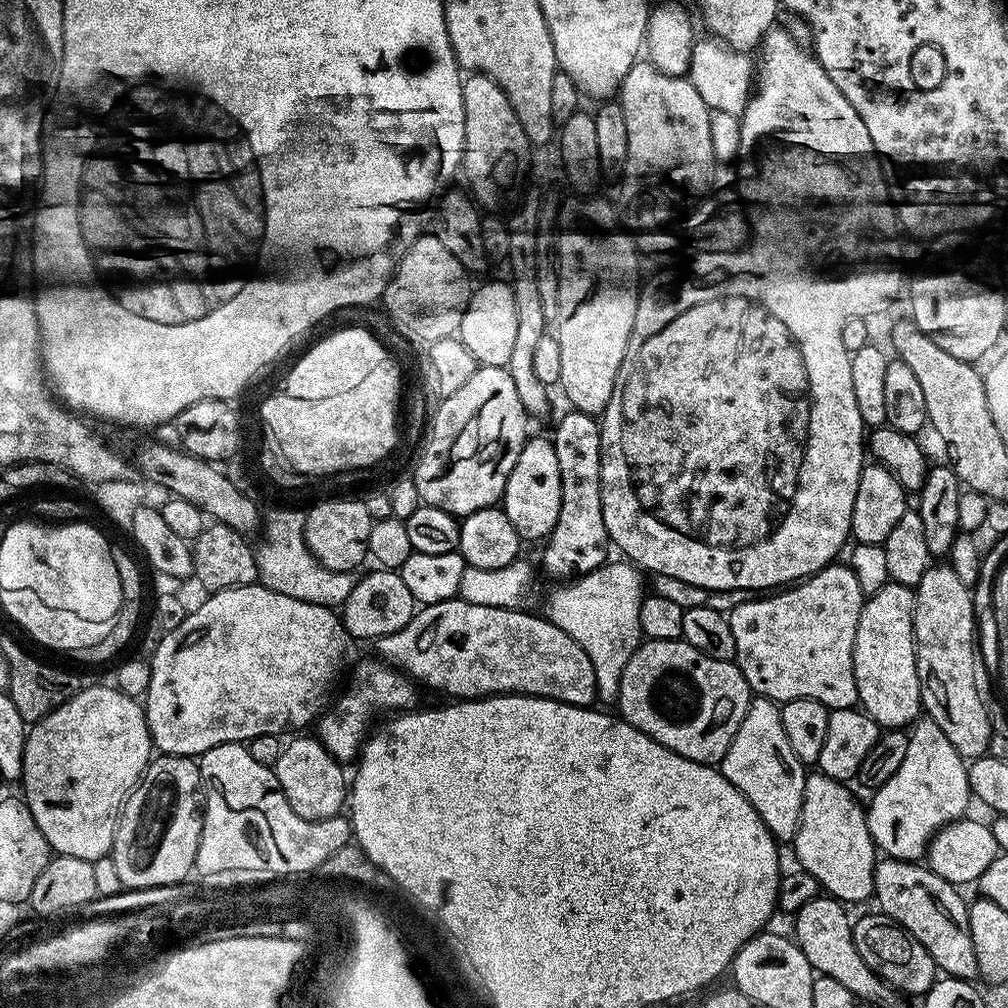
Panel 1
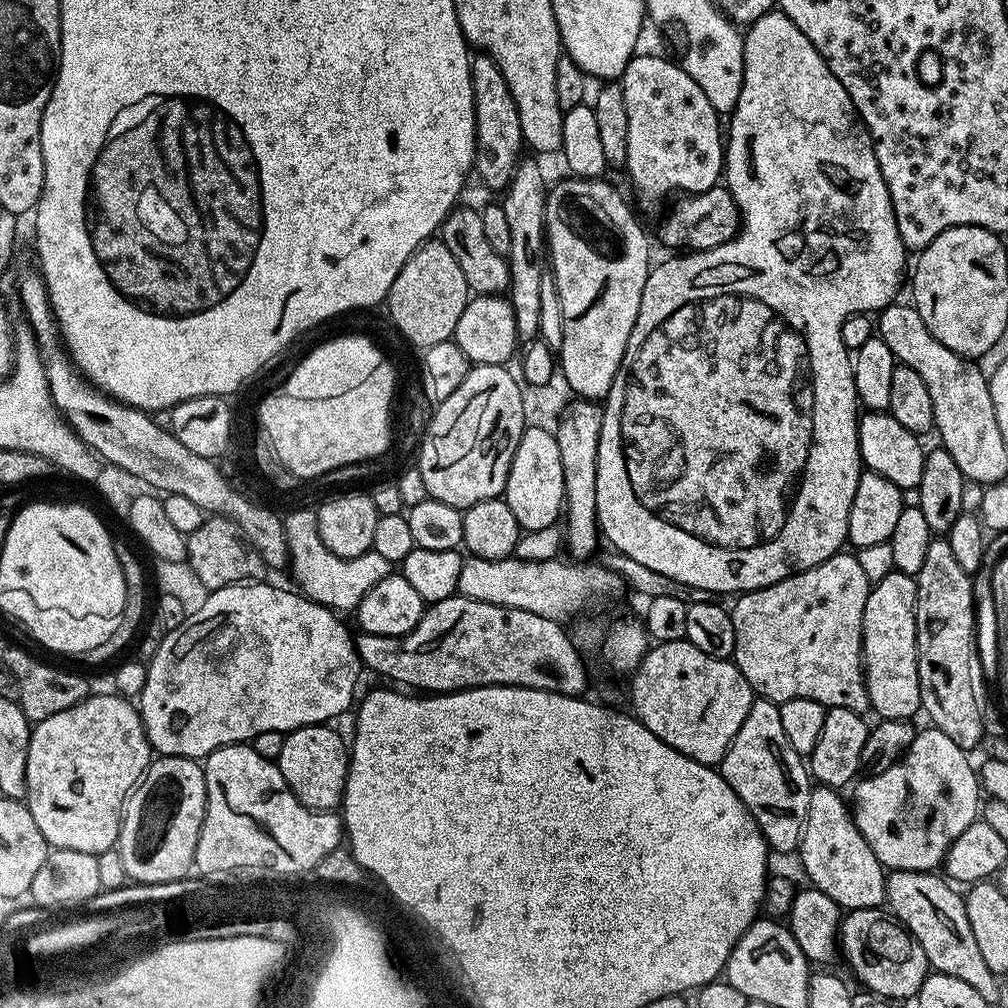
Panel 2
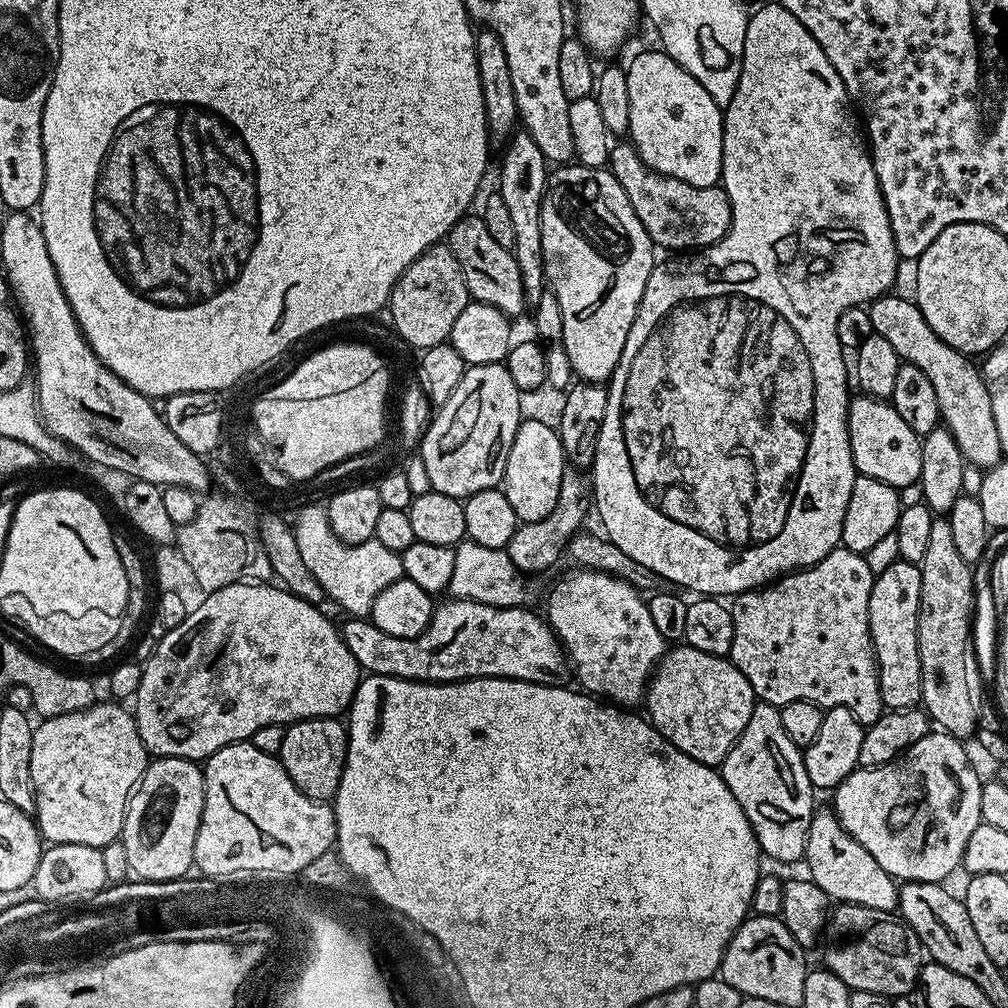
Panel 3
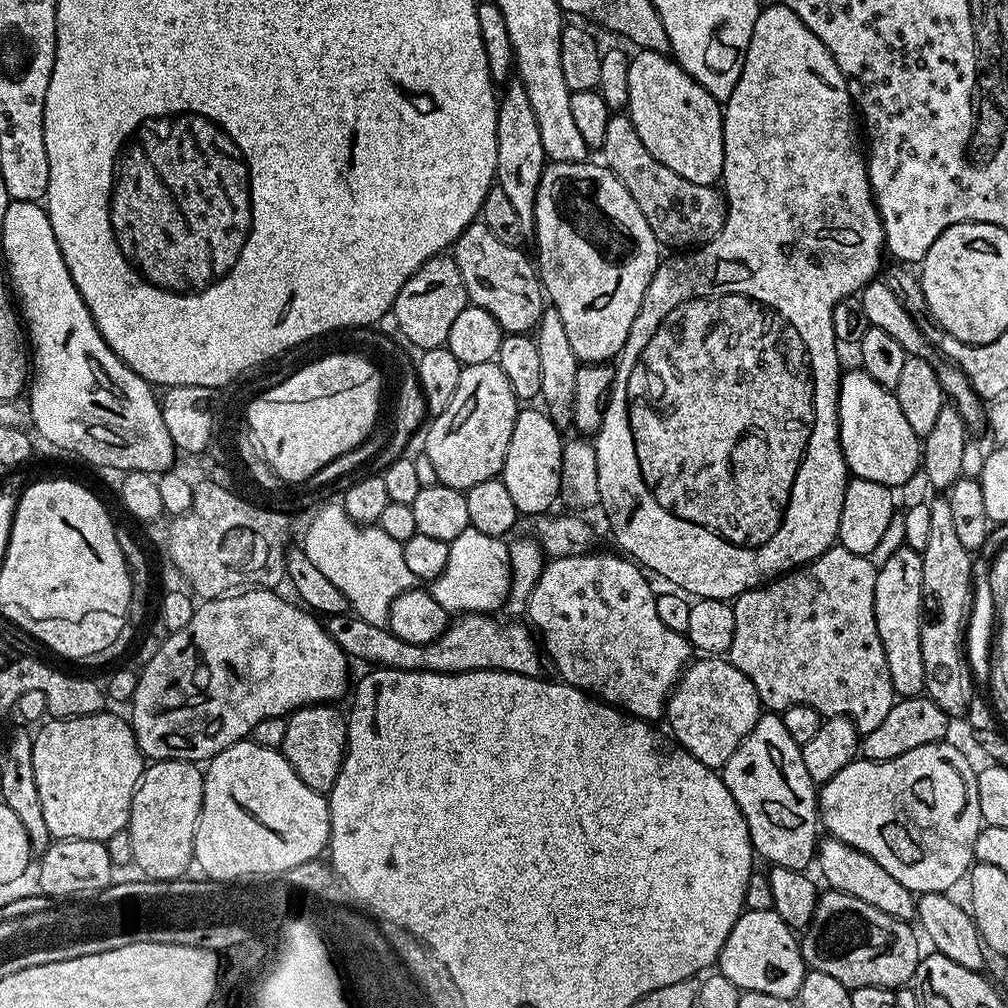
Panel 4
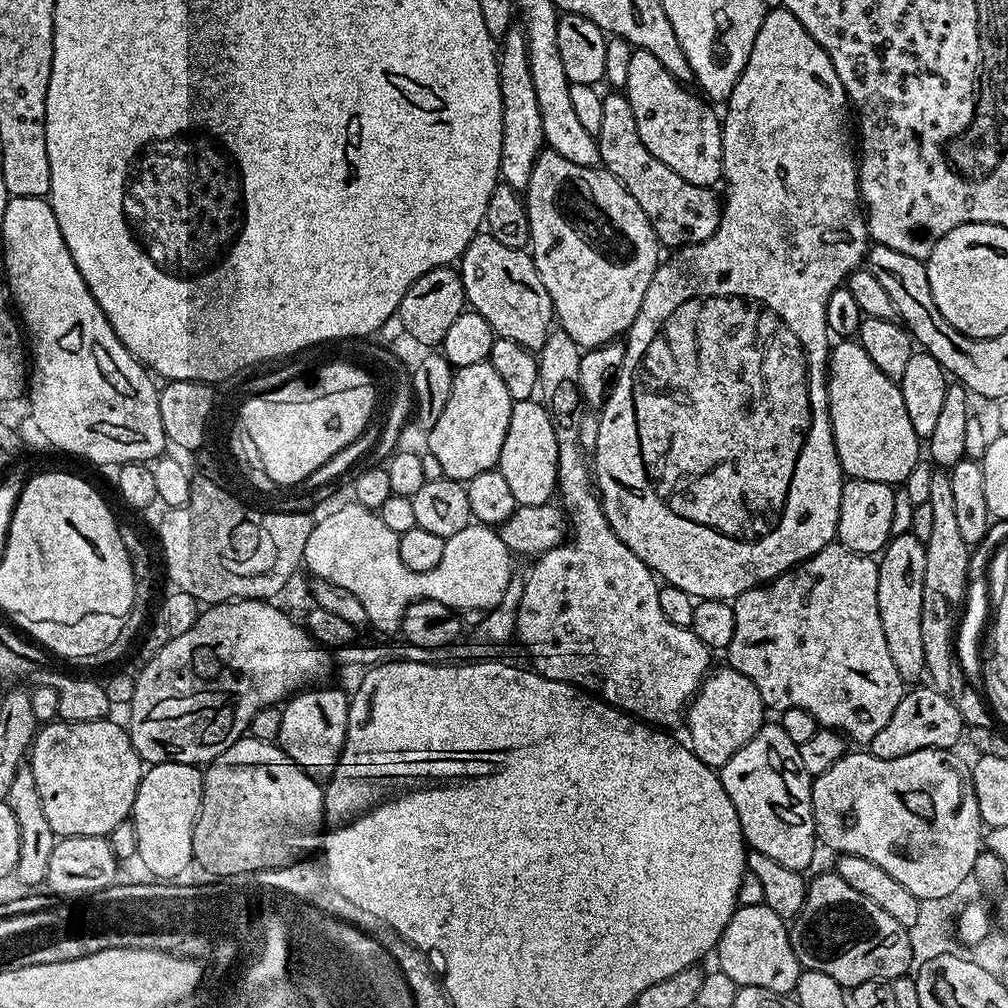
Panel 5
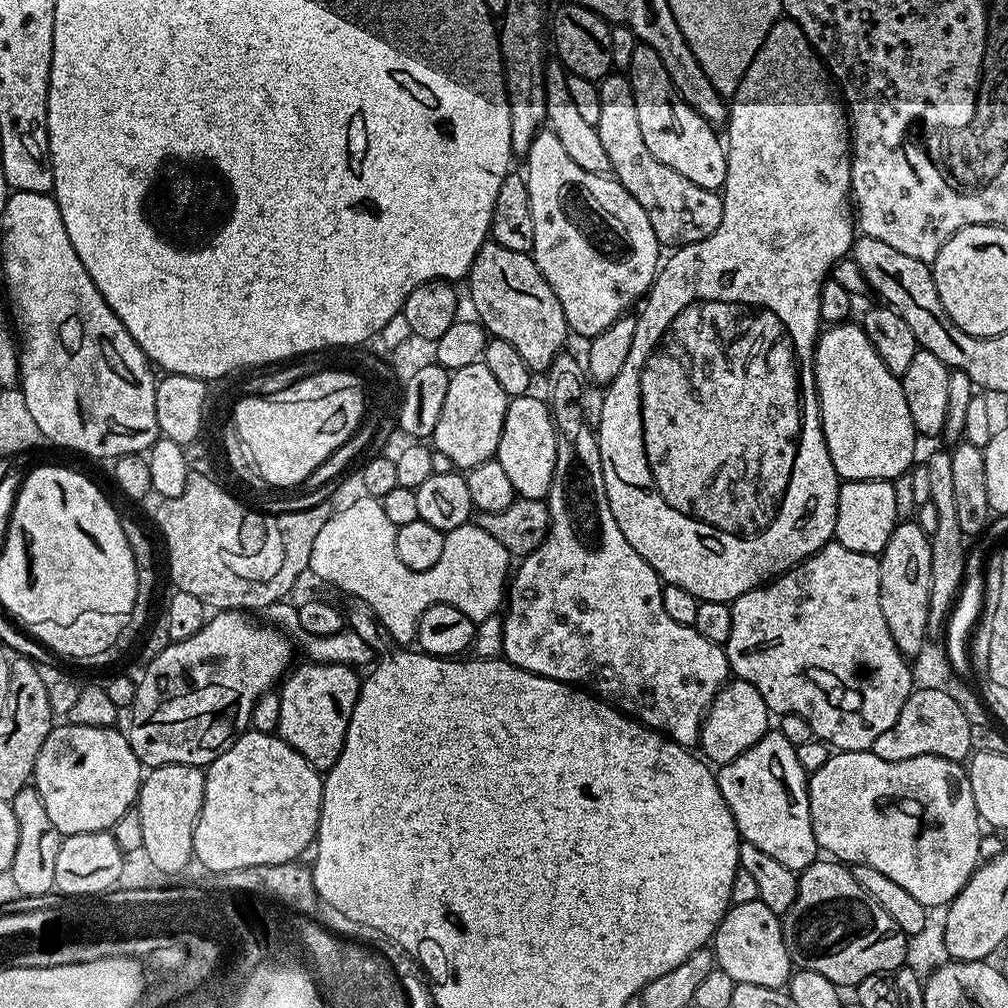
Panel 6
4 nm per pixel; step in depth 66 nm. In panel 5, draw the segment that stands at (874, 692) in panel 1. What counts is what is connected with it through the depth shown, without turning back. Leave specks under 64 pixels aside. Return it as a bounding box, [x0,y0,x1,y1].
[878,531,926,682]

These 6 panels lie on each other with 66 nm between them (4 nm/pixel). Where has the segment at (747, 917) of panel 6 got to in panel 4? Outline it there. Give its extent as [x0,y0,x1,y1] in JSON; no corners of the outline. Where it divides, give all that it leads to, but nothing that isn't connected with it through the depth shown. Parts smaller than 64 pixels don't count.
[719,910,806,1000]

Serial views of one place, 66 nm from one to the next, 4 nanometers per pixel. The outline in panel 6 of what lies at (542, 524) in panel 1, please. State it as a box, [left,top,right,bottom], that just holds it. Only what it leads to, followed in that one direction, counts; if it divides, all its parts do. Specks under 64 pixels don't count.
[494,394,556,500]

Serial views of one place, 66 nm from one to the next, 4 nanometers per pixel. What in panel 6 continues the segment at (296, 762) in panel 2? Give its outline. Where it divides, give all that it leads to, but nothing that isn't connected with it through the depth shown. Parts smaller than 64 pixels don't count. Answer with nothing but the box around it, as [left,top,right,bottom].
[278,662,362,774]

